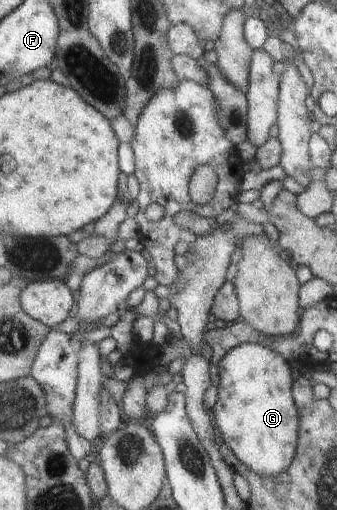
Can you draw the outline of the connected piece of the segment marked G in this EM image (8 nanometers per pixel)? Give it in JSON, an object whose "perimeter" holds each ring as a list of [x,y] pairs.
{"perimeter":[[[243,344],[229,351],[218,364],[219,384],[217,403],[212,408],[215,423],[219,427],[219,442],[227,445],[238,461],[245,463],[259,477],[276,478],[285,473],[287,465],[297,453],[299,423],[298,407],[294,399],[295,367],[273,348],[262,344]]]}

